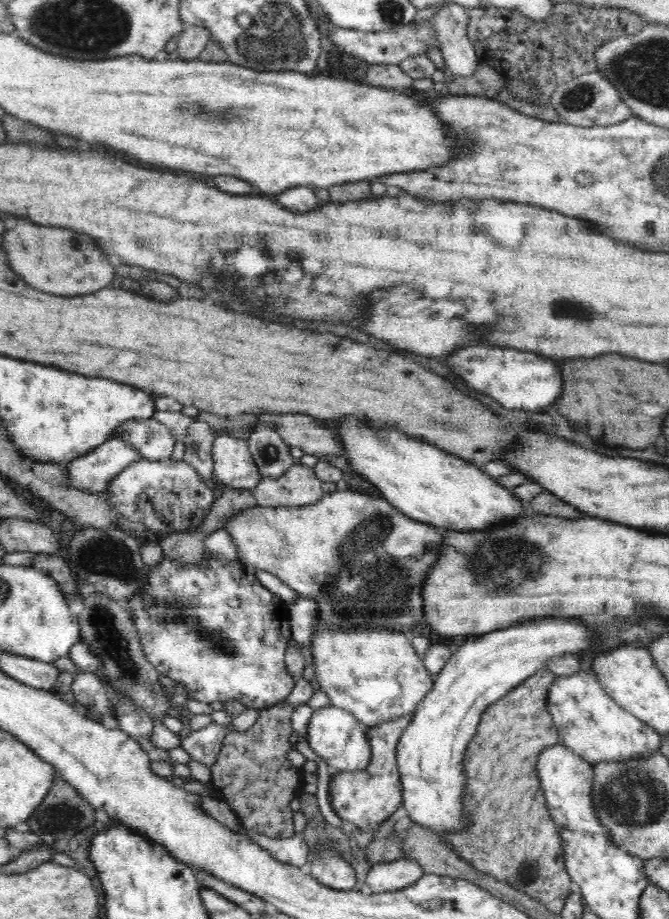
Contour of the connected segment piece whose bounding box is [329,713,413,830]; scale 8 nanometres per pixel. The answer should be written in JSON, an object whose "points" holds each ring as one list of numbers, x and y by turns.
{"points":[[408,713,373,727,364,726,366,738,372,748,370,764,358,772,332,771,330,802,334,813,340,819,354,823,357,828,372,830,371,824,382,824,398,810,400,804,403,804,403,787,397,765,397,745,412,717,413,714]]}

